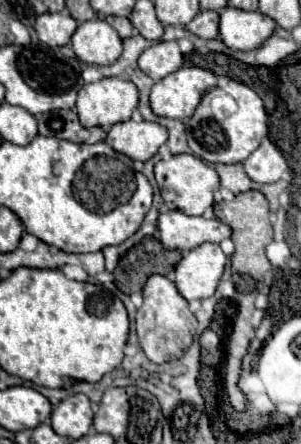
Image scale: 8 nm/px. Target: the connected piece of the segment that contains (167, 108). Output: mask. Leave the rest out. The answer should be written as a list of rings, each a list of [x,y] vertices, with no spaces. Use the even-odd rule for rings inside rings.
[[[181,67],[153,85],[149,103],[155,115],[185,119],[193,115],[201,95],[215,85],[217,77],[211,71],[201,67]]]

